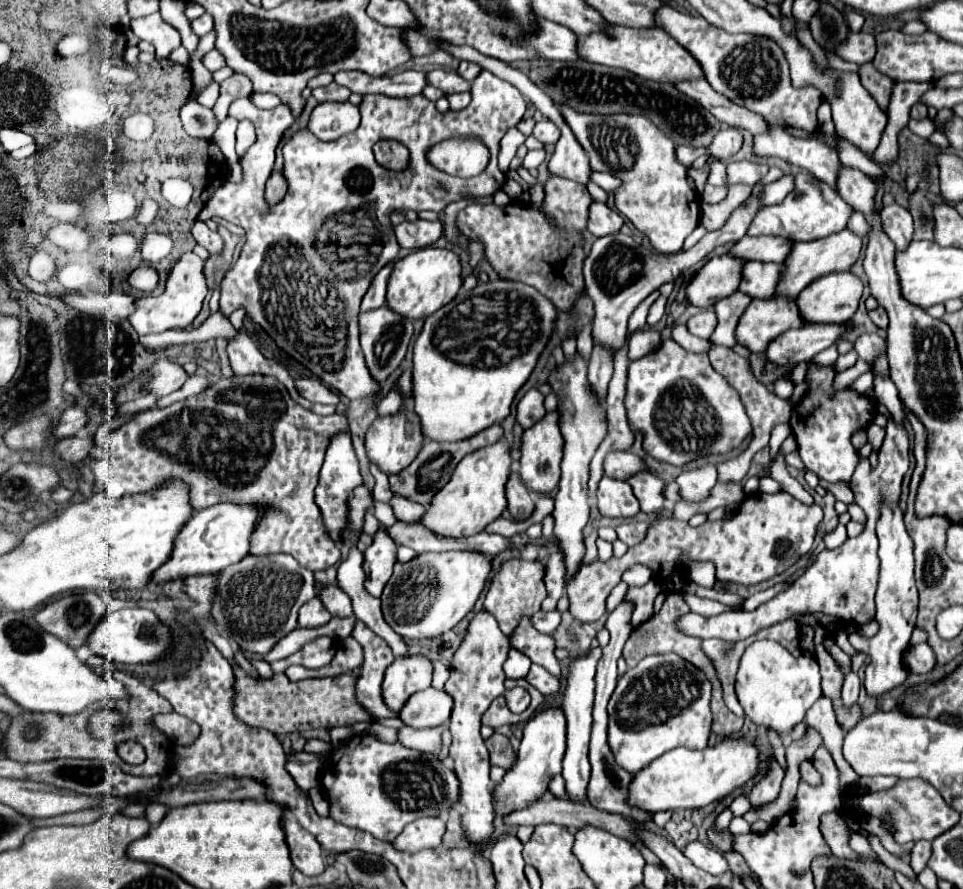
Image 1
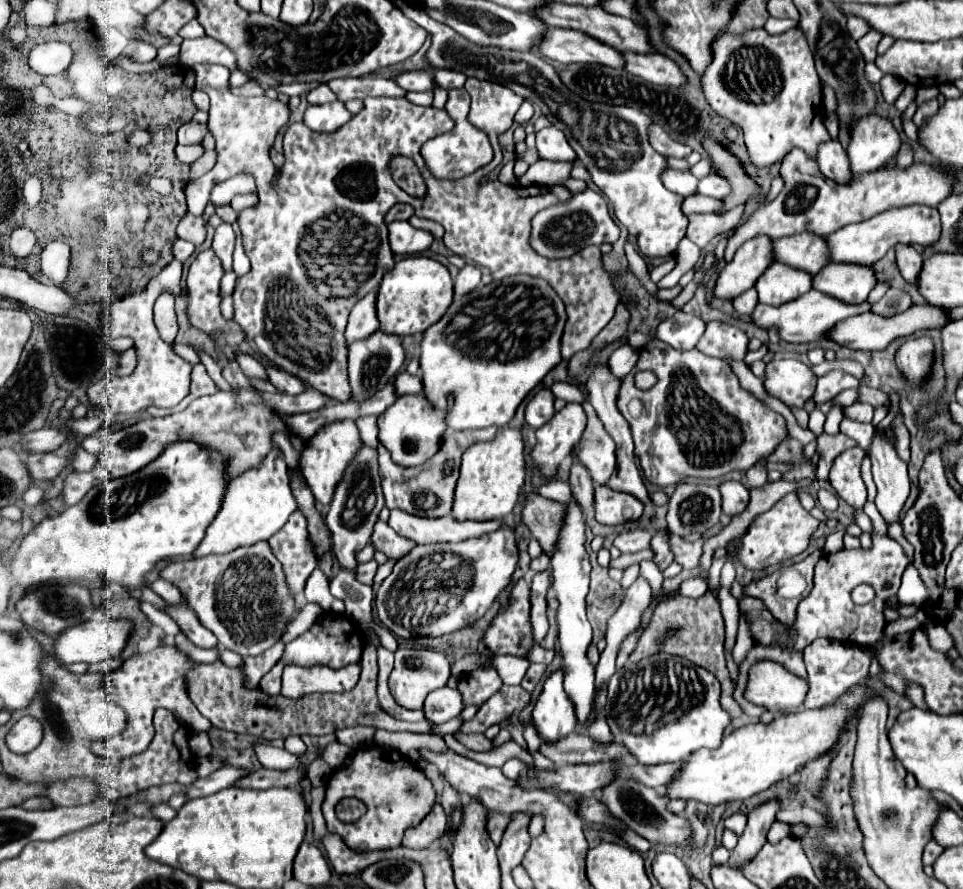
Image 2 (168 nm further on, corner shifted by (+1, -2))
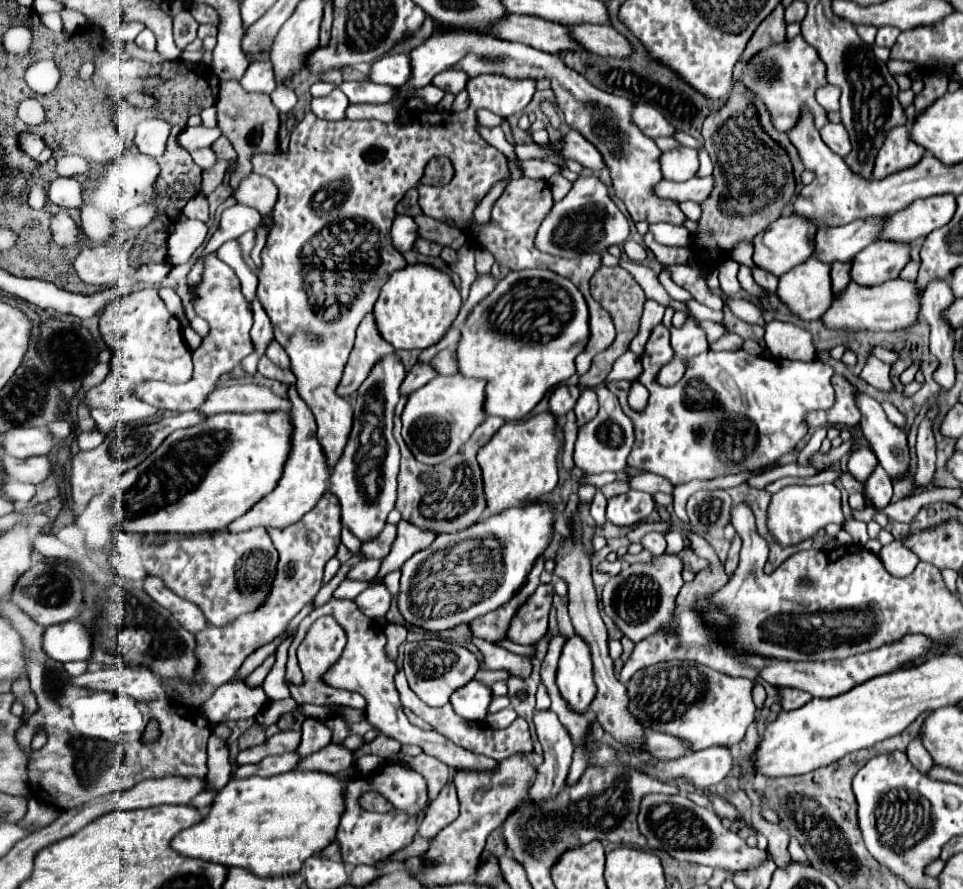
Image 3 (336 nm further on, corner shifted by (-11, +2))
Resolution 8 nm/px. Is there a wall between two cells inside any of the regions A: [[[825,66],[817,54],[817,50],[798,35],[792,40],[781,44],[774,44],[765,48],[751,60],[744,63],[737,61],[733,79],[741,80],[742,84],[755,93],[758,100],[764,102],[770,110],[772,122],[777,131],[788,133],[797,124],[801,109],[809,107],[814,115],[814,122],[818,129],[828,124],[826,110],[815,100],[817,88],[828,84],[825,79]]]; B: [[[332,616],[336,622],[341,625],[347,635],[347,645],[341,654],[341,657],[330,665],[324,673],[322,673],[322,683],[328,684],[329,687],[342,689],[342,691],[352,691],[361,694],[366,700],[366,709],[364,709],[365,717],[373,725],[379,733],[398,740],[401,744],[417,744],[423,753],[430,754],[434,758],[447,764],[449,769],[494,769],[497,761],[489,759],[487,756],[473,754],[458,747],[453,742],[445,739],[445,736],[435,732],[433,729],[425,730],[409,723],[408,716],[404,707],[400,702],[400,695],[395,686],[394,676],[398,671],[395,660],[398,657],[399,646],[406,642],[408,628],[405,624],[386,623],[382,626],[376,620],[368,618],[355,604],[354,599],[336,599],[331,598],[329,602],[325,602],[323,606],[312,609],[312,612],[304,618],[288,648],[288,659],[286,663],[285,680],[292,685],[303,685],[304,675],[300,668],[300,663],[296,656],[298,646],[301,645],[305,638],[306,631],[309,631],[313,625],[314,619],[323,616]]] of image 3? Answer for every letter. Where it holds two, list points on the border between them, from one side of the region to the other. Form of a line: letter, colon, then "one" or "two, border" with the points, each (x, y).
A: one
B: two, border (383, 626), (387, 640), (387, 654), (394, 661)

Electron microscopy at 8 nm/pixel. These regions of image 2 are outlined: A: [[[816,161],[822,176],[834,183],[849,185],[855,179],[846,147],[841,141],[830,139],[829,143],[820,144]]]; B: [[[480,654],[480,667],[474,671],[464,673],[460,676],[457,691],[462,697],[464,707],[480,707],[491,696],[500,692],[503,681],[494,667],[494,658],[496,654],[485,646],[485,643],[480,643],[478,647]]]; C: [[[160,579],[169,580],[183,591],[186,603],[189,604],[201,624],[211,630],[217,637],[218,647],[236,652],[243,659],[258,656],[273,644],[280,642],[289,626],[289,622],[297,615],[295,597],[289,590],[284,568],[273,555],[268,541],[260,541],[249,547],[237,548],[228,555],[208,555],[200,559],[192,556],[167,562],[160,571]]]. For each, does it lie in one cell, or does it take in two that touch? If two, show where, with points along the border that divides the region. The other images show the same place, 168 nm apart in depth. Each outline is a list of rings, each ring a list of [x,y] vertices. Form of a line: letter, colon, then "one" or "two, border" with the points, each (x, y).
A: one
B: one
C: one

